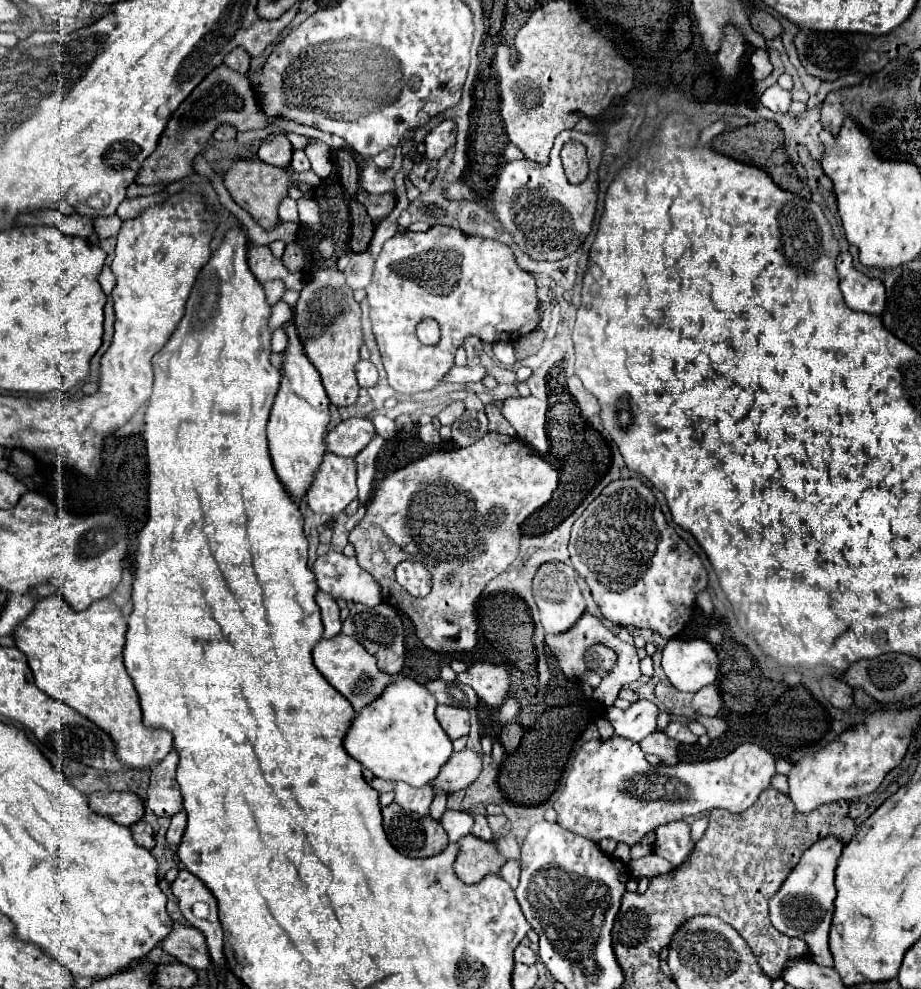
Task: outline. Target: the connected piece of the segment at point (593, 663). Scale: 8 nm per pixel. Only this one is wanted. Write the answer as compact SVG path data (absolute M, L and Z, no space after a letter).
M593 645L585 653L585 663L591 671L611 671L617 665L617 653L605 645Z

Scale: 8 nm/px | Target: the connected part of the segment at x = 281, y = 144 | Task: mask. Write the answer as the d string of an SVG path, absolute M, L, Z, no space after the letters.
M267 135L257 151L261 161L275 167L289 167L291 153L293 153L293 147L285 135Z

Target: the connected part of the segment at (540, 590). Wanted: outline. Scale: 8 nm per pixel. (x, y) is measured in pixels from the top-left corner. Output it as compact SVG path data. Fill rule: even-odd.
M547 561L537 569L537 575L533 579L533 597L539 607L541 623L547 633L561 633L561 631L569 629L585 611L585 601L579 591L579 585L577 585L577 573L571 565L565 565L561 561Z

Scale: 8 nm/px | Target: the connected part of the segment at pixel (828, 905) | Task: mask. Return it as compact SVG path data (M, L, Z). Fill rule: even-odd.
M827 835L819 839L809 851L803 853L801 861L791 871L783 887L769 901L771 923L777 925L781 933L807 941L811 949L811 959L825 967L833 967L827 935L829 935L829 925L831 925L831 915L833 915L833 901L835 901L835 885L833 885L835 869L843 853L843 847L845 843L835 835Z

